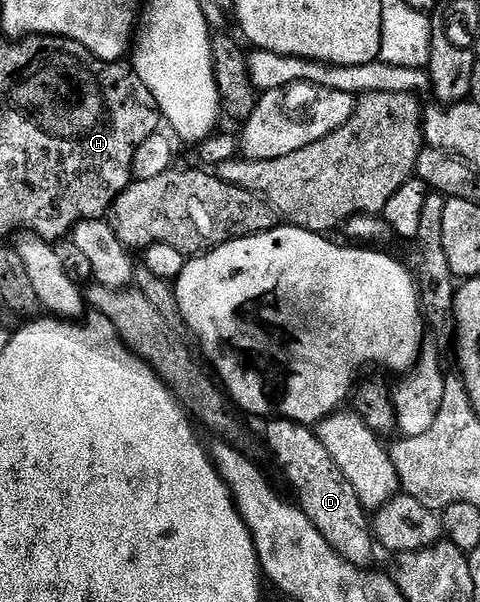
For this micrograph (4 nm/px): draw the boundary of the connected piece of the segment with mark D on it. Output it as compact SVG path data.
M280 416L268 420L266 425L267 445L275 452L275 461L283 468L288 483L295 488L294 500L303 514L325 535L325 543L329 543L341 559L360 567L370 566L377 542L368 510L363 508L361 499L357 499L357 491L349 487L349 479L341 475L341 467L337 467L329 451L325 451L321 439L317 439L314 428Z

